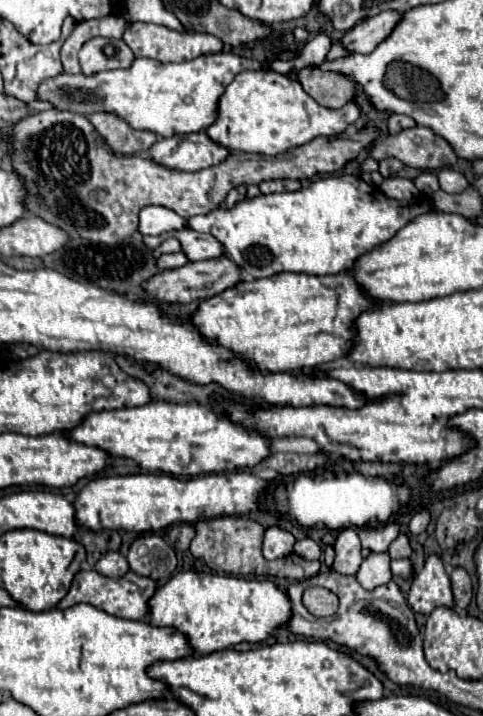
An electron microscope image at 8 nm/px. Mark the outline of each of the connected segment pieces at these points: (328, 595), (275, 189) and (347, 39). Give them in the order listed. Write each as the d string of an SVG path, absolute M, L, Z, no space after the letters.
M309 587L303 593L303 605L317 617L331 617L339 607L339 599L325 587Z
M263 181L259 185L259 189L261 189L261 193L269 195L269 193L281 193L283 189L287 189L291 185L295 185L295 183L291 183L291 181Z
M383 11L375 17L363 19L343 35L341 45L349 53L371 53L393 31L393 25L399 19L401 13L397 11Z

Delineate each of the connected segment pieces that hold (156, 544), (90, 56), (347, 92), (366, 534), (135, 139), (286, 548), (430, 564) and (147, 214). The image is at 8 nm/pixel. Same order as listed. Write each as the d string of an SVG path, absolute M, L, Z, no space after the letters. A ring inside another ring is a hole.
M145 535L131 543L127 561L131 571L141 577L151 579L169 579L177 567L175 551L167 545L167 541L159 535ZM140 545L140 546L139 546ZM138 551L147 551L147 555L139 555Z
M93 37L79 49L79 63L85 75L93 75L105 69L129 67L135 55L123 39Z
M307 67L307 69L299 71L297 77L299 77L303 89L319 105L333 107L333 109L351 101L355 95L355 89L357 89L357 85L353 81L349 81L345 75L333 73L333 71L321 71L319 67Z
M397 521L381 523L371 529L361 529L361 531L357 531L357 535L359 535L363 547L367 547L373 553L381 553L381 551L387 551L389 543L399 535L399 523Z
M93 113L89 117L91 125L95 127L97 135L105 141L109 151L113 153L141 153L147 151L157 139L151 131L135 131L119 117L113 117L111 113Z
M271 527L265 531L263 557L265 559L281 559L281 557L293 553L293 543L295 543L295 537L289 531Z
M429 555L423 571L413 579L407 603L413 611L423 615L429 615L435 607L455 607L449 575L445 573L443 563L437 555Z
M149 205L149 207L143 207L139 213L141 235L161 235L161 233L169 233L175 229L183 229L185 225L187 221L167 207Z

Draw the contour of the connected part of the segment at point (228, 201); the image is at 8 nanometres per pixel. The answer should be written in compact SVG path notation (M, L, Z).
M237 185L237 187L233 187L229 193L227 193L227 197L225 197L225 205L229 207L229 205L235 205L237 201L241 201L241 199L245 199L247 197L247 187L245 185Z

